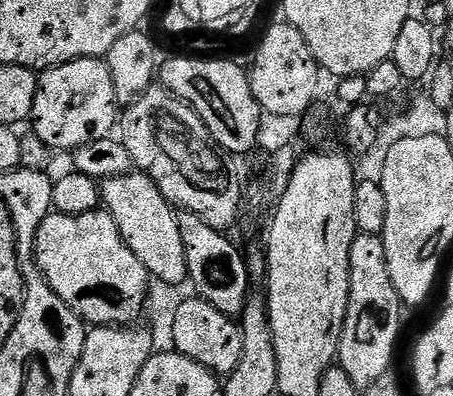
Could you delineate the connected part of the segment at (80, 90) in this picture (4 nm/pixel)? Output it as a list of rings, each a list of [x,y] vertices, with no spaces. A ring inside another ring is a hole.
[[[82,57],[64,65],[54,65],[38,74],[39,86],[33,99],[33,111],[29,118],[30,128],[52,151],[80,149],[85,143],[93,143],[102,137],[112,136],[117,125],[117,106],[113,95],[113,75],[109,75],[106,60],[97,57]]]

